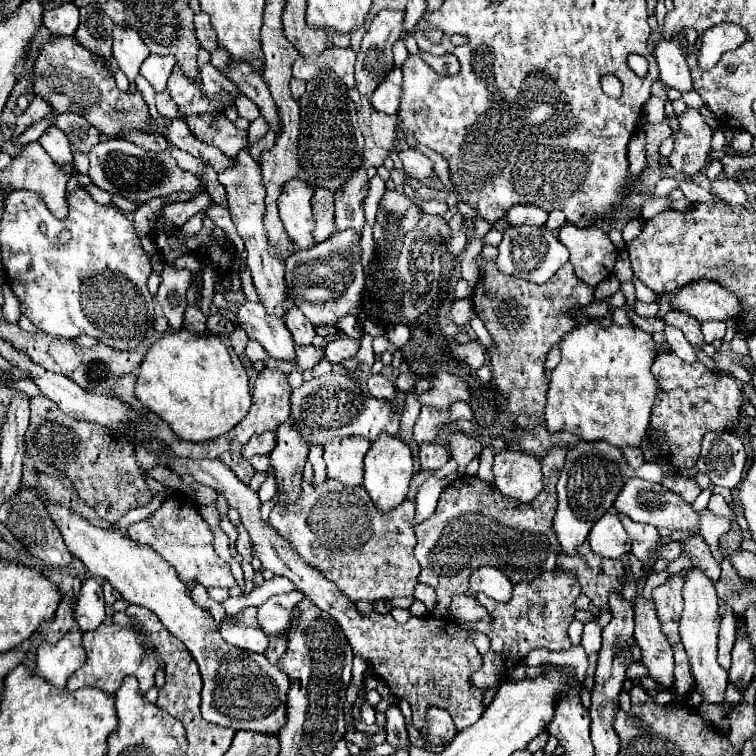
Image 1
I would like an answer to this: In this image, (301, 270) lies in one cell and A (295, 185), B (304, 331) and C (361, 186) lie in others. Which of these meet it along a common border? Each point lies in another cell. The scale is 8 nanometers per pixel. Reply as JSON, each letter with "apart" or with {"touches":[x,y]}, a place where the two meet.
{"A":{"touches":[305,248]},"B":{"touches":[305,316]},"C":{"touches":[346,230]}}

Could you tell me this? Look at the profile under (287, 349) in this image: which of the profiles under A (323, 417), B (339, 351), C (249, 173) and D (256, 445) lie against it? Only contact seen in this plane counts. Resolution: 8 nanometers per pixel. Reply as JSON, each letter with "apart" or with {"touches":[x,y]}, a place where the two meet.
{"A":"apart","B":"apart","C":{"touches":[269,311]},"D":"apart"}

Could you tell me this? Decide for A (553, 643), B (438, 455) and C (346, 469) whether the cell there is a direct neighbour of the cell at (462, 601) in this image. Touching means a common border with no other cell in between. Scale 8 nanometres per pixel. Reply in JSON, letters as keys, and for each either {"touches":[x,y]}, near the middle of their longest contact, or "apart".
{"A":{"touches":[482,606]},"B":"apart","C":"apart"}

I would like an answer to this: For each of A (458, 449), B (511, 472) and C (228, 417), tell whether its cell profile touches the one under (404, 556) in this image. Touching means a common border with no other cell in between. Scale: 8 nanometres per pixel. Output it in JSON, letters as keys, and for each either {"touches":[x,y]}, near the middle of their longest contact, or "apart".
{"A":"apart","B":"apart","C":"apart"}

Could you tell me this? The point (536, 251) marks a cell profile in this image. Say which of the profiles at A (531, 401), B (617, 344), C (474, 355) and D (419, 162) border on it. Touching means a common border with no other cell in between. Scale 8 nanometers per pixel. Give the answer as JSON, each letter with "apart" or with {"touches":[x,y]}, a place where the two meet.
{"A":{"touches":[527,279]},"B":"apart","C":"apart","D":"apart"}

